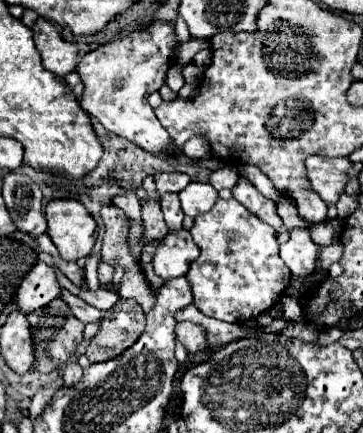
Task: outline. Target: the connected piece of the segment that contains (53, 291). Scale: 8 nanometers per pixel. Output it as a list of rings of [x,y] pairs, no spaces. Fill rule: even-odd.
[[[36,262],[32,272],[24,276],[16,292],[16,302],[18,302],[18,308],[28,314],[32,310],[38,310],[50,304],[54,298],[60,296],[60,292],[62,292],[62,286],[58,284],[56,270],[46,262]]]

